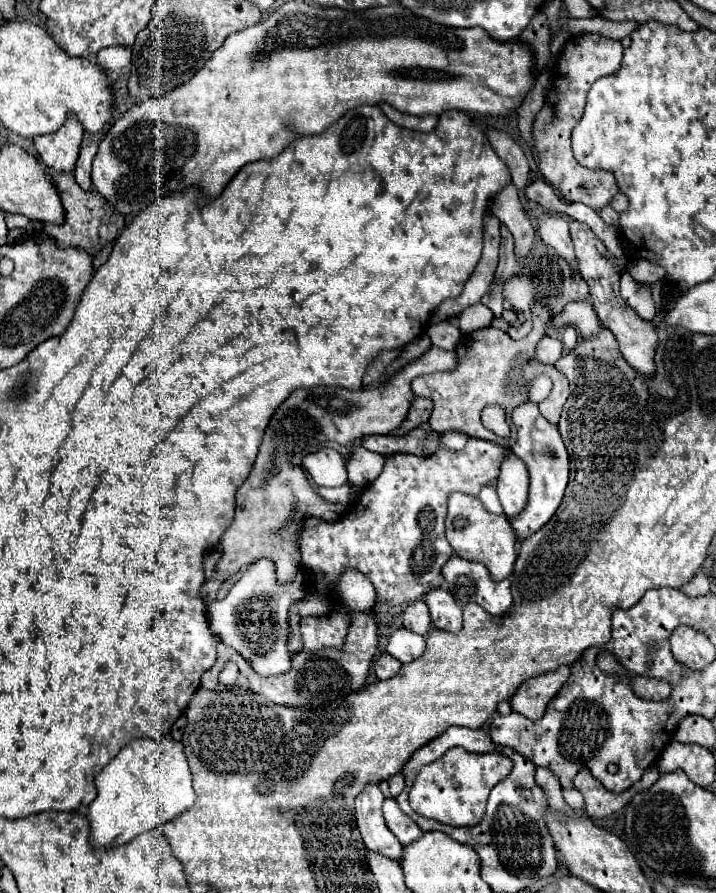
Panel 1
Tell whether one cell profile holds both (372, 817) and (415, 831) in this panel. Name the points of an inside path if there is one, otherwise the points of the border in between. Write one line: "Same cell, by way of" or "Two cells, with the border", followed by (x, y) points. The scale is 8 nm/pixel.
Two cells, with the border (385, 798), (383, 816), (386, 825), (404, 847)

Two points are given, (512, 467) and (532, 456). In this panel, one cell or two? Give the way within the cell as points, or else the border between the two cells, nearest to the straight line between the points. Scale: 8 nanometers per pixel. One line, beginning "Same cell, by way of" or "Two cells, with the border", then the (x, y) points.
Two cells, with the border (509, 518), (514, 518), (520, 511), (524, 510), (529, 491), (529, 473), (526, 469), (526, 464), (512, 451), (512, 448)

